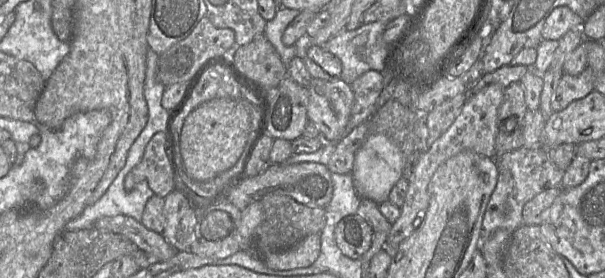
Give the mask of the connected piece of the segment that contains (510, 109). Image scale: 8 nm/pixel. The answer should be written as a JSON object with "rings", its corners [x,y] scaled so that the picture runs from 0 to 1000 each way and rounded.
{"rings":[[[860,295],[845,299],[833,320],[830,374],[823,392],[823,457],[826,478],[845,478],[864,457],[864,428],[873,399],[866,320]]]}

